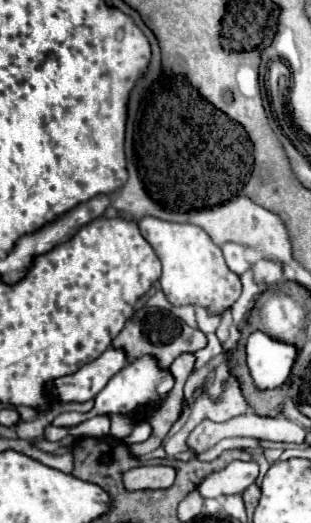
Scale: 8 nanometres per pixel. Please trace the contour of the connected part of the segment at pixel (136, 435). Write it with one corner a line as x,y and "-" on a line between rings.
141,422
135,426
135,430
125,438
127,444
135,444
135,442
145,442
151,436
151,426
149,422

